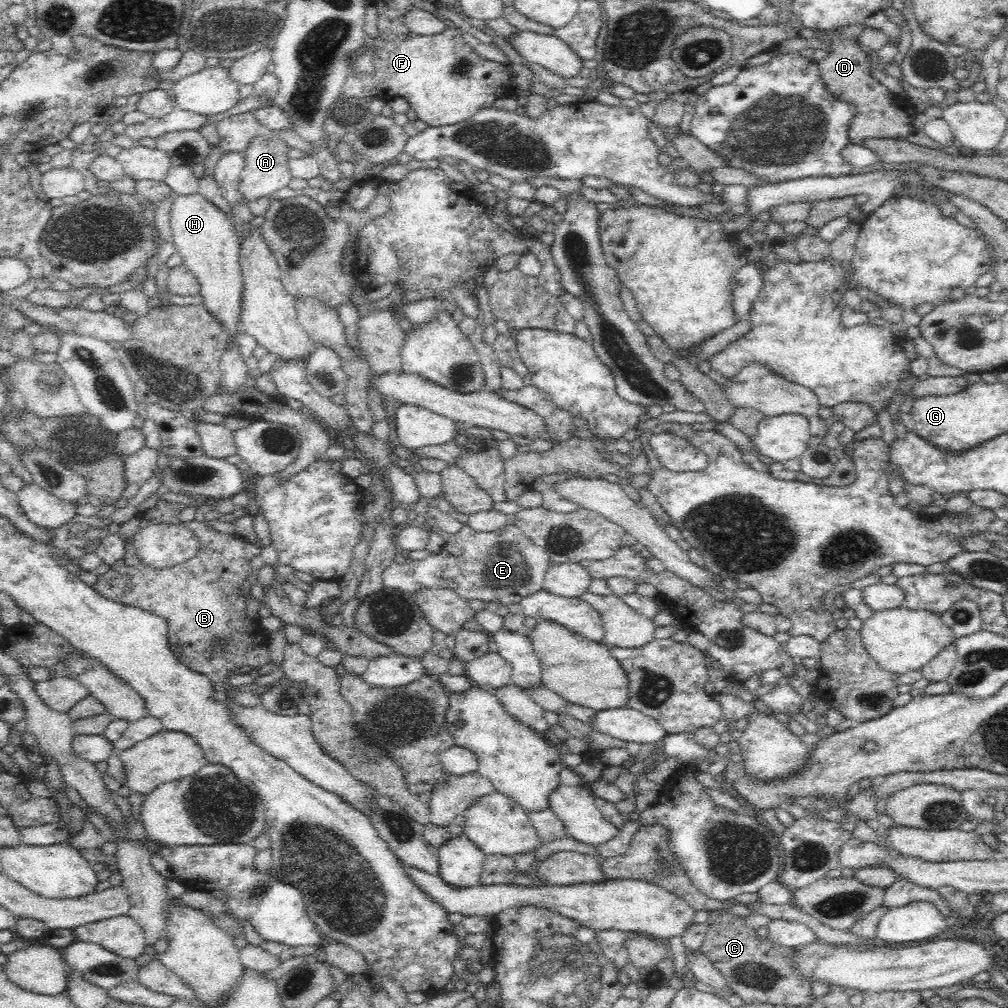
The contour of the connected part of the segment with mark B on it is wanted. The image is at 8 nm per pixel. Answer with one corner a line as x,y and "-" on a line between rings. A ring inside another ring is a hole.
137,515
121,524
119,536
123,538
126,545
125,554
121,560
110,566
106,574
98,576
92,588
106,599
151,612
162,618
167,623
167,640
176,658
188,669
206,675
212,684
222,684
227,691
237,689
238,686
232,686
229,680
243,666
253,669
272,663
270,652
267,649
269,634
260,628
259,619
250,618
250,614
247,613
248,607
246,607
249,596
242,590
244,581
254,574
250,562
255,556
261,555
262,547
246,541
236,533
221,533
208,528
202,521
194,520
189,523
192,532
198,536
215,534
214,541
203,545
202,554
198,554
190,562
184,562
173,568
156,569
140,561
133,545
133,536
141,529
140,523

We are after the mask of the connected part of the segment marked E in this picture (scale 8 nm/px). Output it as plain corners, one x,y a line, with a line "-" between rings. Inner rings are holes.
515,523
491,533
479,533
473,531
468,525
464,525
461,531
452,536
449,544
445,544
438,554
428,556
426,560
402,559
394,562
384,570
382,579
384,588
412,594
412,596
424,588
450,588
460,598
467,601
481,600
484,603
498,601
504,605
509,605
520,603
529,595
544,590
544,578
551,564
550,555
536,546

